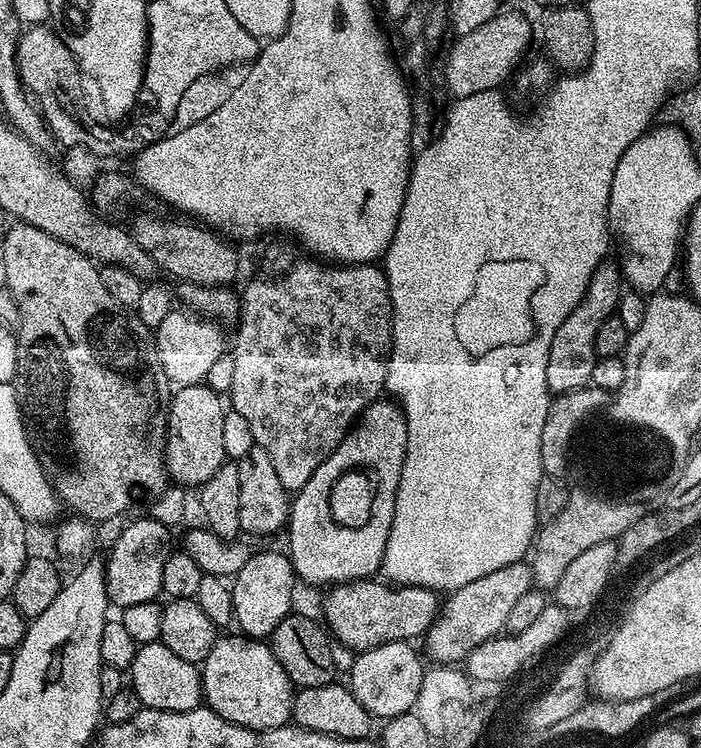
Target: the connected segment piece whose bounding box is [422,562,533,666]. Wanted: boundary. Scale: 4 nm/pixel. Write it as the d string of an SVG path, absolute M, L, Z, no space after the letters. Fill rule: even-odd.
M521 562L502 566L502 570L486 574L486 578L474 578L474 582L466 582L466 586L457 588L441 603L436 620L422 637L426 656L428 651L427 659L432 659L432 662L440 666L455 665L458 662L455 660L467 661L470 653L482 646L482 642L492 640L504 632L510 609L532 587L532 565Z

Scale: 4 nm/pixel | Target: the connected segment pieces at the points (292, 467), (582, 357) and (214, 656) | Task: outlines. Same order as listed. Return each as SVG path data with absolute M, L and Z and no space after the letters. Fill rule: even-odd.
M308 258L312 260L301 259L293 264L288 273L282 273L280 276L271 278L256 278L256 308L264 308L264 312L256 312L256 332L260 332L260 328L264 328L264 336L268 336L268 352L260 352L260 348L256 348L256 356L264 356L264 360L256 360L256 364L244 364L244 360L239 359L234 366L234 386L231 390L230 399L234 403L234 411L242 414L242 418L248 416L246 422L250 422L250 428L256 428L256 432L272 432L272 436L264 436L264 440L272 440L272 455L270 455L270 463L274 465L274 471L278 474L278 479L282 482L282 486L290 494L299 492L302 486L306 486L306 482L310 482L310 478L314 478L314 470L318 470L318 466L322 466L322 462L326 462L326 458L330 458L330 454L334 454L334 450L338 450L338 446L344 441L344 435L352 428L353 424L360 419L363 414L373 404L374 401L381 399L382 393L385 391L384 383L388 377L388 353L392 351L392 299L390 298L390 290L388 289L388 279L384 273L383 267L377 266L375 263L370 264L337 264L335 262L321 262L316 258Z
M605 262L597 268L586 286L583 298L570 310L566 322L558 326L558 334L554 334L554 342L550 342L550 354L546 362L546 382L548 391L552 394L573 392L579 388L589 387L592 383L592 371L598 359L594 350L594 334L598 334L598 326L613 315L620 301L622 291L621 269Z
M221 635L202 665L204 700L222 718L251 732L269 732L289 723L294 685L263 639Z

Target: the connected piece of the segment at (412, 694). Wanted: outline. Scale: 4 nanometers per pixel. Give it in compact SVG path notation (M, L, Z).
M399 640L359 653L355 657L350 687L358 702L362 702L362 706L373 718L401 716L415 709L426 664L421 653L416 653L412 647L411 643Z

